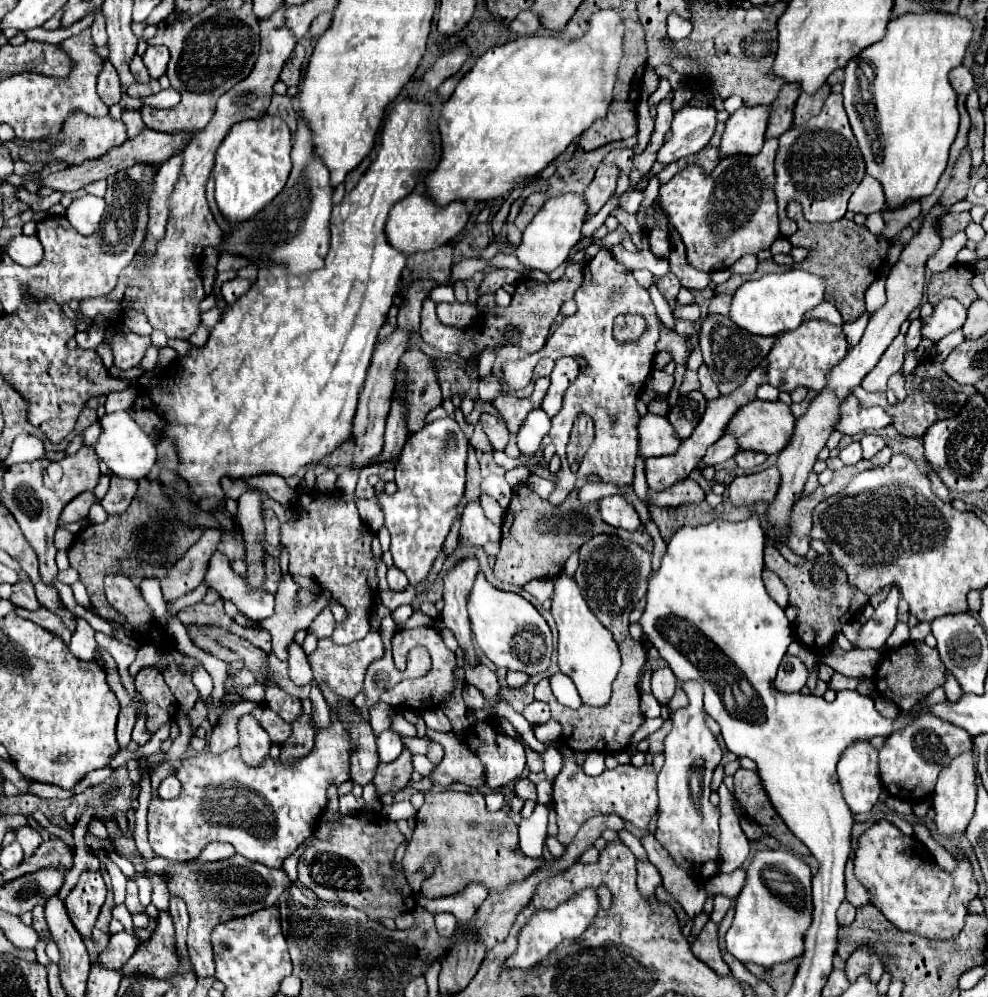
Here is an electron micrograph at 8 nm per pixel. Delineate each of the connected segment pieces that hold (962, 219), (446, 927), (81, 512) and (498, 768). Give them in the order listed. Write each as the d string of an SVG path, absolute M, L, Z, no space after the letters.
M952 212L952 214L946 214L946 216L940 220L938 232L940 232L942 238L950 238L950 236L954 236L956 232L964 230L970 222L972 222L970 212L958 212L958 214Z
M442 912L442 914L436 914L434 918L436 918L436 930L438 930L440 936L452 936L454 934L454 930L458 926L458 920L452 914Z
M90 492L76 496L76 498L74 498L72 502L68 502L68 506L62 510L62 514L60 514L60 526L70 524L70 522L76 522L76 520L80 520L80 518L86 518L92 504L94 504L94 498L92 498Z
M476 722L466 740L470 750L484 762L490 788L504 788L522 776L526 766L524 746L500 734L492 722Z

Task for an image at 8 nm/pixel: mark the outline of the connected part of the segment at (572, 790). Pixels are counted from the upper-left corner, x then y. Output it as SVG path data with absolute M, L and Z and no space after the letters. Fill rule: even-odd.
M562 746L564 766L554 780L554 792L552 792L554 810L558 814L558 840L564 846L568 846L576 836L576 832L580 830L580 826L596 814L618 814L636 828L646 830L650 818L656 814L656 802L658 802L654 768L648 764L644 764L642 768L624 764L614 770L604 770L600 776L592 778L584 774L582 766L576 764L574 756L576 752L572 748Z

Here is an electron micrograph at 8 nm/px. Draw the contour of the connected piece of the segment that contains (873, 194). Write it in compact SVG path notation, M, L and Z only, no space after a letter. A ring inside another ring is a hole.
M864 176L848 202L848 210L854 214L868 216L872 212L880 212L882 208L884 208L884 192L880 182L874 180L872 176Z

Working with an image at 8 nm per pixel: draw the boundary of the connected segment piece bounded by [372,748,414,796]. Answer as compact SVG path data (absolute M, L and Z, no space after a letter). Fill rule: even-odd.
M404 748L404 752L400 754L400 758L392 764L380 764L378 772L374 776L374 784L378 790L378 796L386 794L386 792L400 792L402 788L406 788L406 784L410 782L410 776L414 772L412 766L412 752L408 748Z

